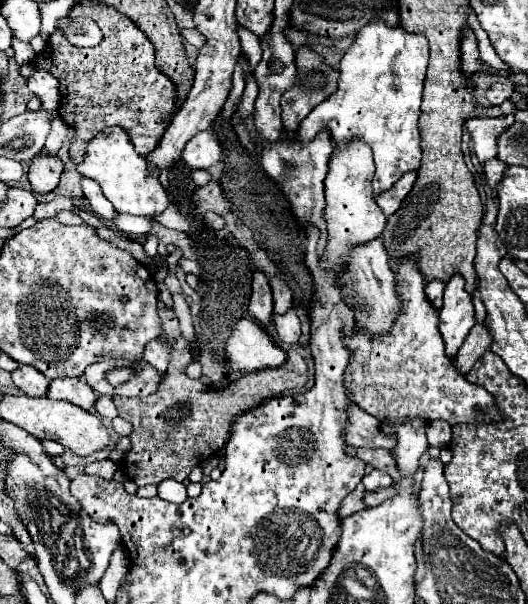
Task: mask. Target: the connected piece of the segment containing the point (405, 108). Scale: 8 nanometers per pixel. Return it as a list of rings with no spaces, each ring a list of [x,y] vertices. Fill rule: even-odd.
[[[373,18],[357,30],[353,46],[341,60],[337,92],[303,118],[293,138],[311,140],[323,126],[329,126],[335,144],[361,136],[373,150],[373,192],[389,190],[403,174],[419,170],[421,146],[417,120],[421,114],[427,62],[429,44],[425,34],[411,34],[401,26],[389,28],[381,18]]]

